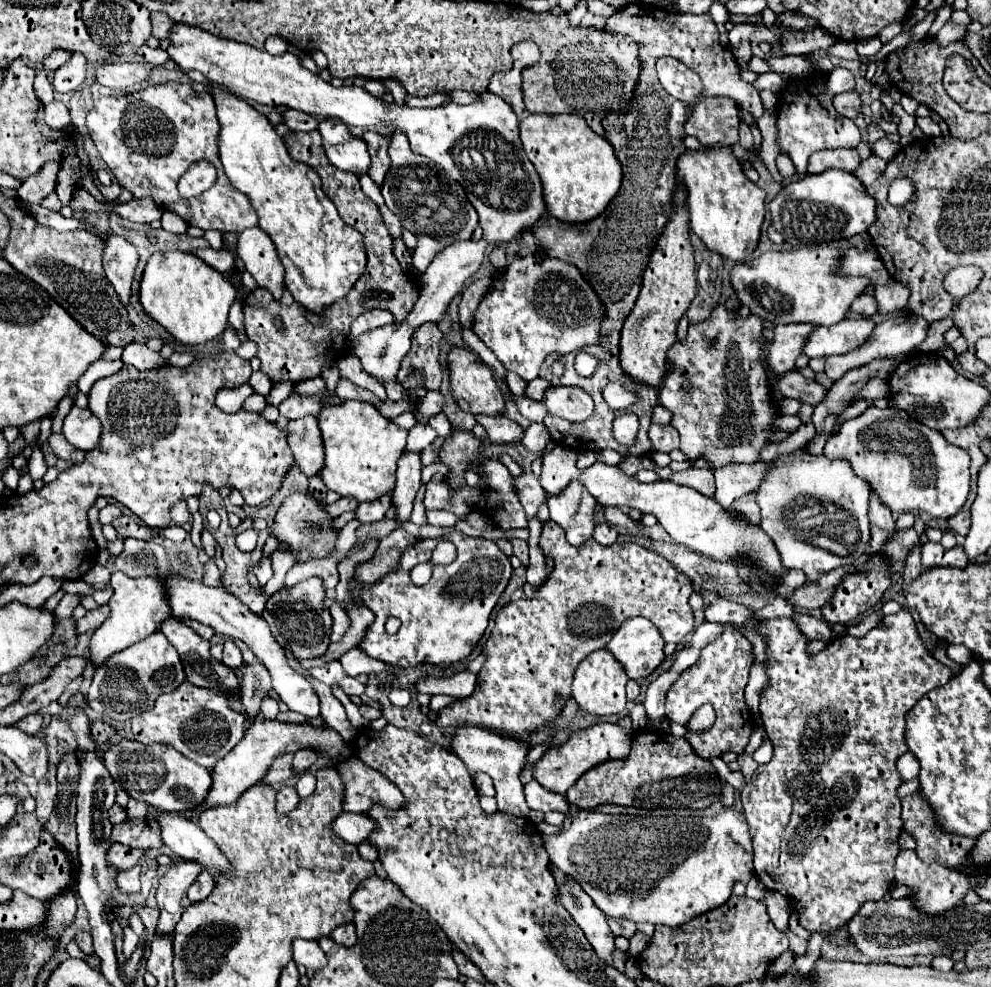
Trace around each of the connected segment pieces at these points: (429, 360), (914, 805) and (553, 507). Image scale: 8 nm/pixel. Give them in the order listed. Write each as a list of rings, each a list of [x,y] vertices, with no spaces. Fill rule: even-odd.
[[[425,323],[423,327],[413,331],[411,337],[411,349],[401,361],[401,369],[397,379],[402,383],[409,375],[413,367],[424,374],[424,383],[427,390],[438,390],[440,388],[443,367],[439,363],[439,353],[441,353],[441,331],[437,329],[435,323]],[[401,373],[407,373],[406,378],[401,378]]]
[[[913,793],[909,797],[905,797],[901,801],[903,811],[901,811],[901,819],[903,819],[903,829],[915,839],[917,843],[917,855],[925,861],[925,863],[941,863],[947,867],[955,867],[955,869],[965,869],[967,867],[967,853],[971,849],[971,845],[975,845],[975,841],[969,841],[965,837],[947,837],[947,833],[939,833],[935,819],[931,817],[931,809],[927,809],[927,801],[923,801],[923,797],[919,797],[919,793]]]
[[[569,485],[559,497],[549,497],[547,507],[551,519],[563,527],[571,545],[581,545],[591,539],[595,529],[595,507],[597,501],[583,489],[583,485]]]

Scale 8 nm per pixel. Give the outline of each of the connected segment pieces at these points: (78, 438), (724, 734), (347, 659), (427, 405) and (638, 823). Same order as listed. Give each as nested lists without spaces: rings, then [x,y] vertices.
[[[73,405],[65,417],[63,435],[71,445],[75,445],[83,451],[91,451],[99,445],[101,421],[89,409]]]
[[[725,627],[723,635],[719,635],[713,643],[709,643],[699,659],[695,661],[693,667],[685,669],[679,679],[671,685],[665,697],[665,717],[671,719],[673,723],[685,725],[691,715],[705,703],[711,703],[715,709],[715,723],[709,731],[705,733],[689,733],[687,741],[695,749],[695,753],[703,759],[709,757],[719,757],[725,751],[733,753],[743,753],[751,729],[753,729],[753,717],[747,711],[745,699],[743,699],[743,689],[749,681],[749,669],[753,665],[753,653],[751,653],[751,643],[735,629]]]
[[[353,647],[347,653],[343,653],[339,657],[339,661],[341,661],[345,673],[351,677],[357,677],[361,673],[381,673],[387,669],[385,663],[367,657],[367,653],[363,653],[363,649],[359,649],[359,647]]]
[[[427,391],[425,401],[421,401],[415,409],[417,421],[425,423],[431,415],[437,415],[443,409],[443,393],[441,391]]]
[[[727,807],[715,817],[677,815],[675,809],[639,809],[633,815],[579,811],[563,835],[545,839],[545,849],[551,863],[575,879],[605,915],[673,929],[723,905],[731,897],[735,881],[747,883],[755,875],[747,821],[735,807]]]

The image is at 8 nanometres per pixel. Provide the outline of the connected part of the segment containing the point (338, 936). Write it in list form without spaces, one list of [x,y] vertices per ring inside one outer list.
[[[345,923],[345,925],[339,925],[331,931],[331,939],[339,945],[345,945],[345,947],[351,947],[355,945],[357,937],[355,937],[355,925],[353,923]]]

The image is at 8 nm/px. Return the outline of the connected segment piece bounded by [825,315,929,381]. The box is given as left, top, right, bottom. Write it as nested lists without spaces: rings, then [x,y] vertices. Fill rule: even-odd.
[[[905,315],[905,317],[891,317],[891,319],[885,319],[883,323],[879,323],[875,327],[875,333],[871,335],[871,341],[867,341],[867,345],[861,345],[859,349],[851,351],[851,353],[845,353],[845,355],[839,355],[839,357],[827,357],[827,363],[825,363],[825,375],[833,381],[837,381],[839,377],[843,377],[849,369],[855,369],[855,367],[861,367],[861,365],[867,365],[875,359],[899,359],[899,357],[905,357],[909,355],[919,343],[923,343],[923,339],[927,337],[929,323],[919,315]]]

